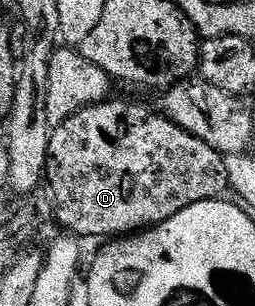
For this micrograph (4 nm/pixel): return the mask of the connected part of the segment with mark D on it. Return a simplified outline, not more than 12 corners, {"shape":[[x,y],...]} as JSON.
{"shape":[[108,100],[52,129],[54,221],[134,234],[214,201],[226,157]]}

